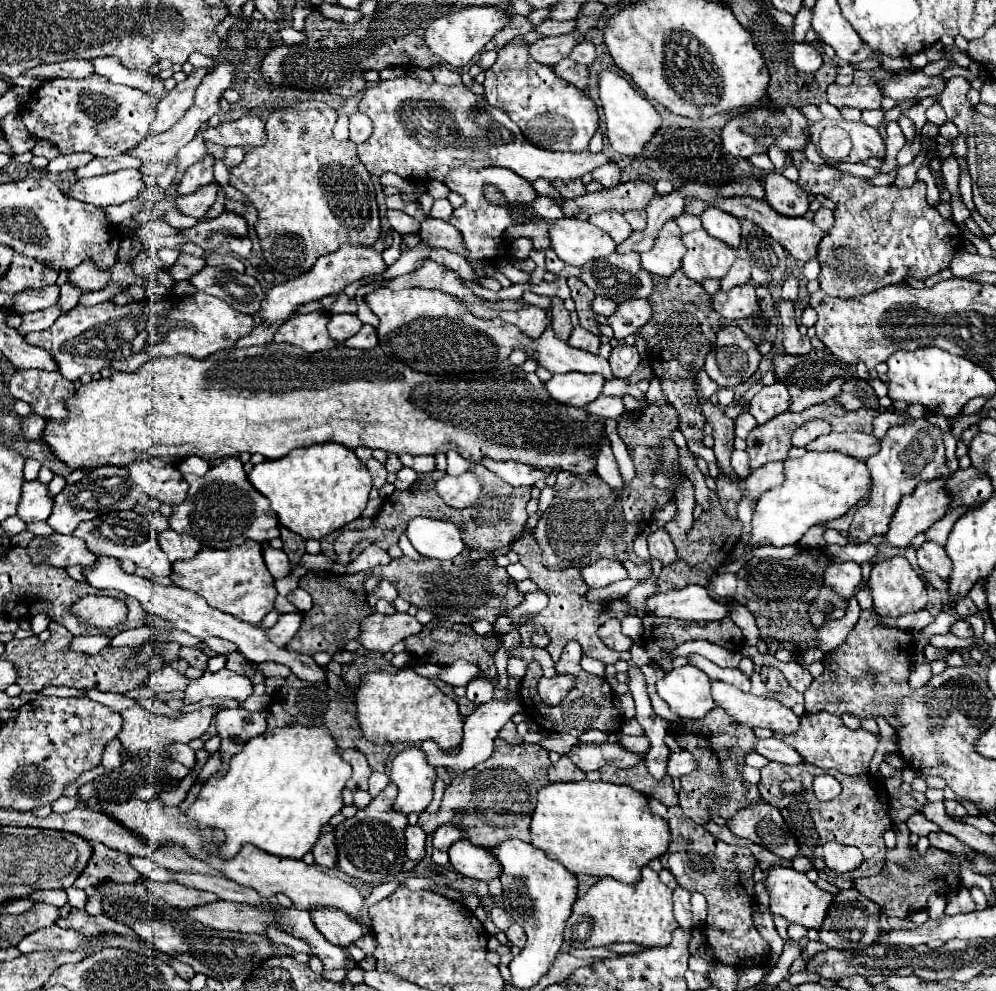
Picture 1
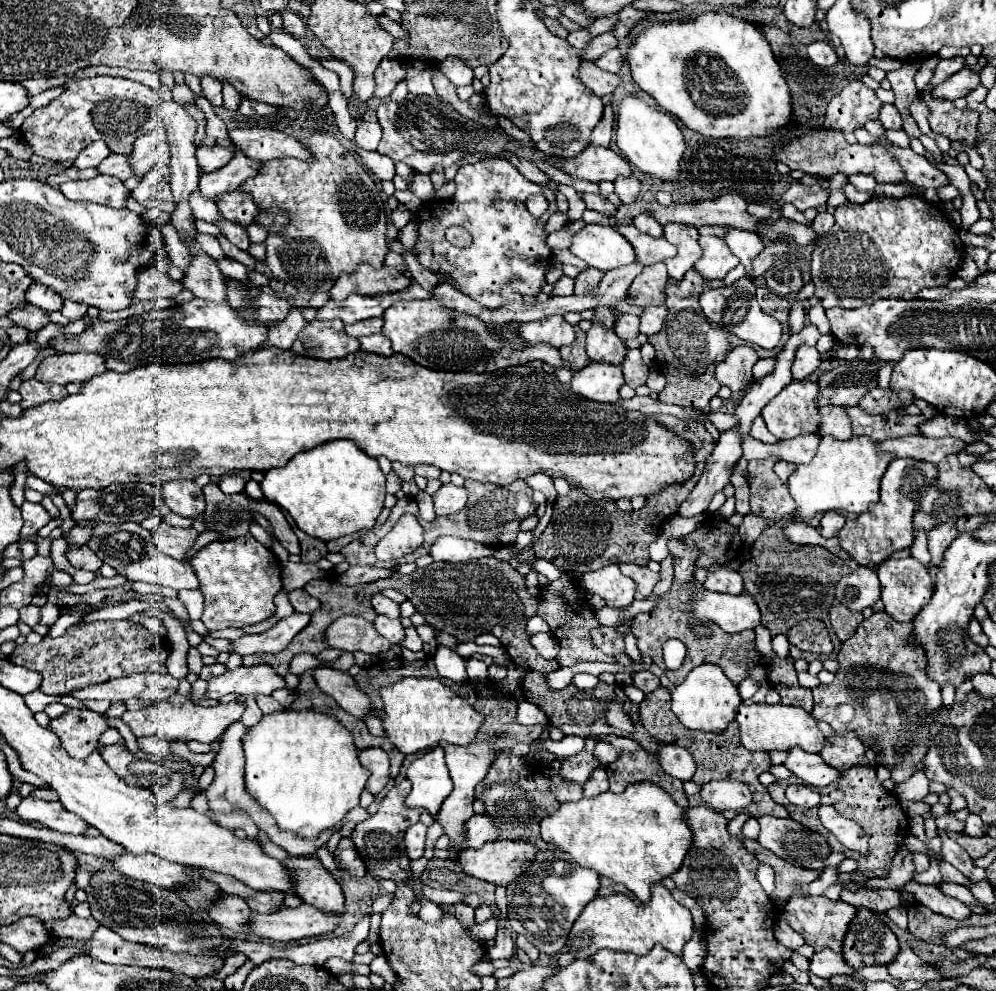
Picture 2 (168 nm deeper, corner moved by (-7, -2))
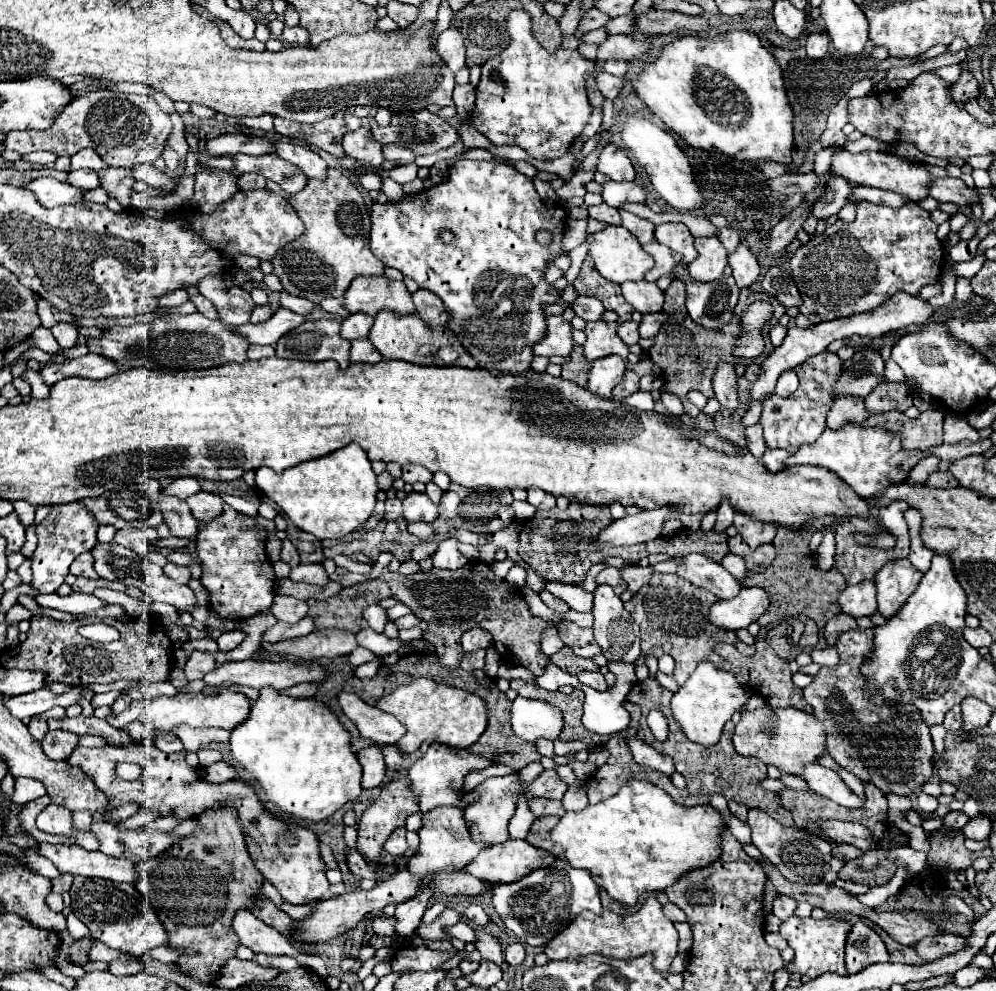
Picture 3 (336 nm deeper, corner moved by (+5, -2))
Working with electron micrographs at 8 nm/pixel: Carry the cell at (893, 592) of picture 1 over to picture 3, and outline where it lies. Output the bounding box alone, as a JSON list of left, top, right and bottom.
[874,561,922,619]

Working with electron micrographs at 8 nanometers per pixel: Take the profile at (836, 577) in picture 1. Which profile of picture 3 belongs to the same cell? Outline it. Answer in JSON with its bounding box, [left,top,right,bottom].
[838,581,876,617]

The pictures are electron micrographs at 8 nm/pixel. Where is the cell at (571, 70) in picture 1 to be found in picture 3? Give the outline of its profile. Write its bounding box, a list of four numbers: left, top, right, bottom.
[596,73,622,99]

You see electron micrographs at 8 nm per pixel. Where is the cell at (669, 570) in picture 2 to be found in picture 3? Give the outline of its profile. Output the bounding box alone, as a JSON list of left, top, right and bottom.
[622,565,654,593]

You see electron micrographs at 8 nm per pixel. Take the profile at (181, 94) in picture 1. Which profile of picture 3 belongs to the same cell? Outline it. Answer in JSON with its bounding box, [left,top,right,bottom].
[100,167,134,207]

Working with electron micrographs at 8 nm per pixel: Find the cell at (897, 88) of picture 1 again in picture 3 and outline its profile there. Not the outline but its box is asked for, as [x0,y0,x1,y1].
[950,71,978,103]

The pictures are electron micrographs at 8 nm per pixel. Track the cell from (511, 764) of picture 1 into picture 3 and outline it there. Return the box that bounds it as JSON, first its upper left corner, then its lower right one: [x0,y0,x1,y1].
[526,817,562,857]

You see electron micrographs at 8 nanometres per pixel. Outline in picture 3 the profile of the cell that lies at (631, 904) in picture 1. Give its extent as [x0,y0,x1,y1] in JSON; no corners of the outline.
[546,897,678,971]

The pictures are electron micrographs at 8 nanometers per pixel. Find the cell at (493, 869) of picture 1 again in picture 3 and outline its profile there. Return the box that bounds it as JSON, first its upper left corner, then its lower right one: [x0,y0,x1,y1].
[464,839,554,883]

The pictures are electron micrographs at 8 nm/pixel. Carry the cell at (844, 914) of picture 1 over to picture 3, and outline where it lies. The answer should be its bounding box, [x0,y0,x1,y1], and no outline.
[846,921,888,973]

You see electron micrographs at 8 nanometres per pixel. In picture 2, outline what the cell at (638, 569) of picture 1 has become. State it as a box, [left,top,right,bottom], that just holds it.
[620,563,658,597]

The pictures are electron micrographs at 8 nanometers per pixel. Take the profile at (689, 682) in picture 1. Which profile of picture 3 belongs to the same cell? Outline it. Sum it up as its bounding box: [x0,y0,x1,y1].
[670,661,750,745]

